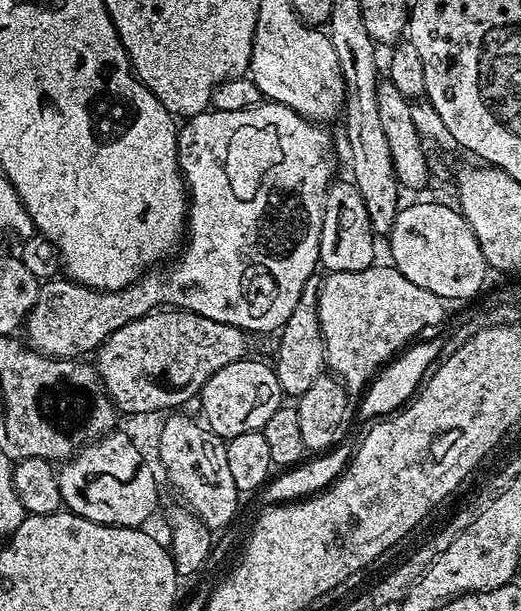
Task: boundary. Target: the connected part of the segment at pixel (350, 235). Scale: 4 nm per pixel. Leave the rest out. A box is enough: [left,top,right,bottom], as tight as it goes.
[319,180,377,273]

